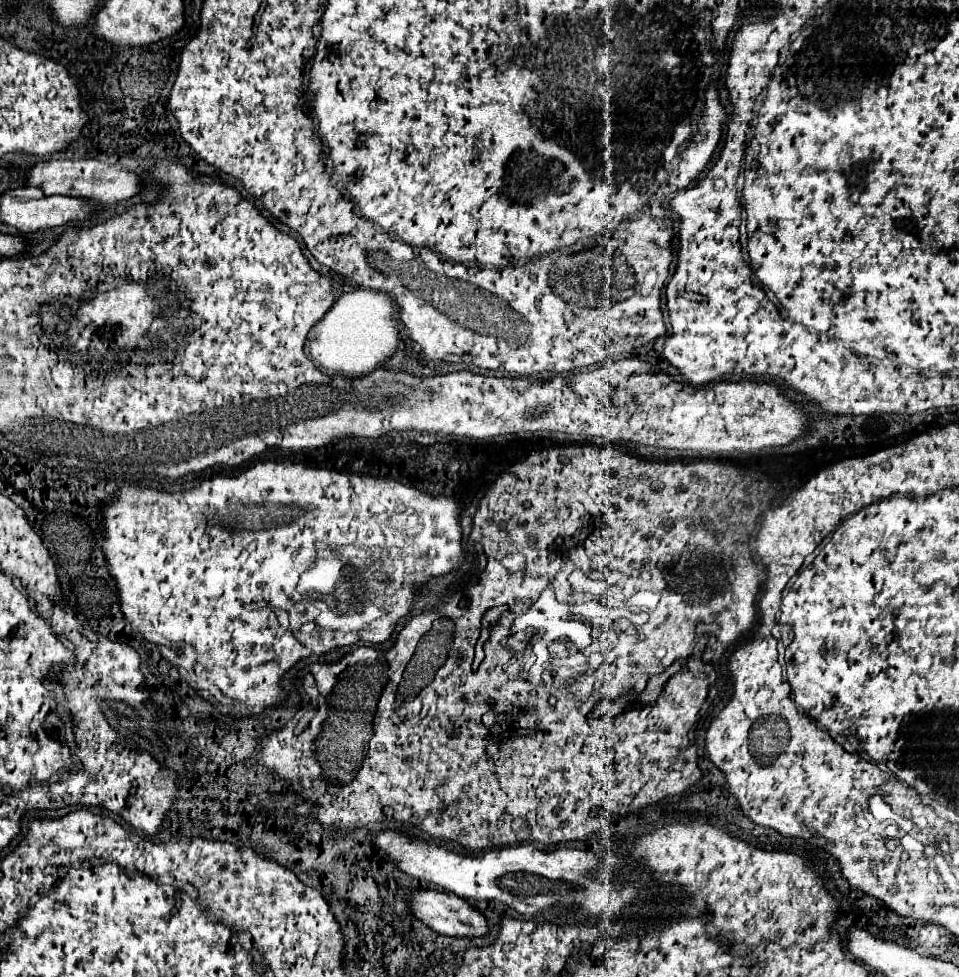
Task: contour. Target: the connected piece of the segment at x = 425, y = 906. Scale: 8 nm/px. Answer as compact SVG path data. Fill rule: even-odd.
M414 890L408 896L412 916L444 936L484 936L486 918L466 900L436 890Z

